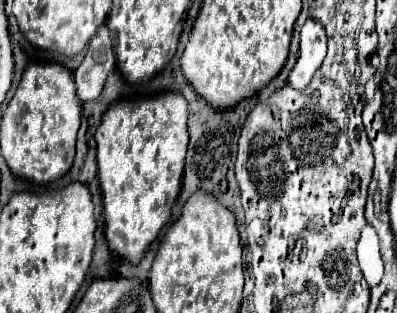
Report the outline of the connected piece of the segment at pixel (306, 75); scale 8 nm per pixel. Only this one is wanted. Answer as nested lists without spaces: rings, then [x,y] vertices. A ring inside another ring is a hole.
[[[307,20],[301,28],[301,50],[295,68],[289,74],[289,84],[295,90],[307,88],[313,74],[327,54],[327,36],[317,20]]]

